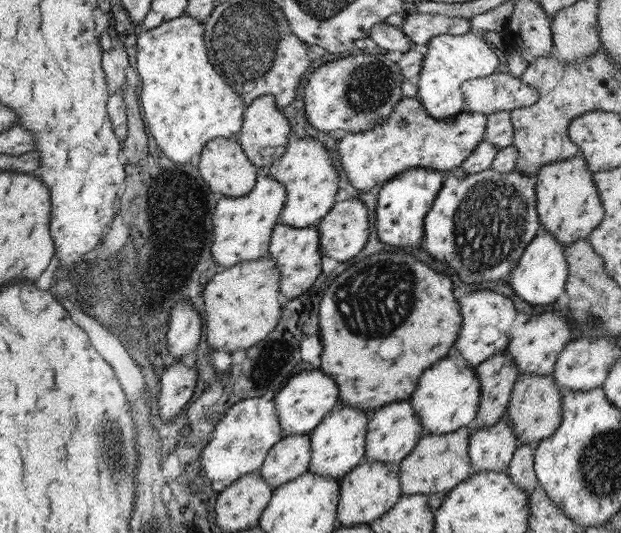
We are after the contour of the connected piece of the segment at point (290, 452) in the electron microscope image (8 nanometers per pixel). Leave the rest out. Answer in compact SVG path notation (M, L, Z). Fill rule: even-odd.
M310 433L281 438L267 453L259 475L271 489L305 473L310 462Z

